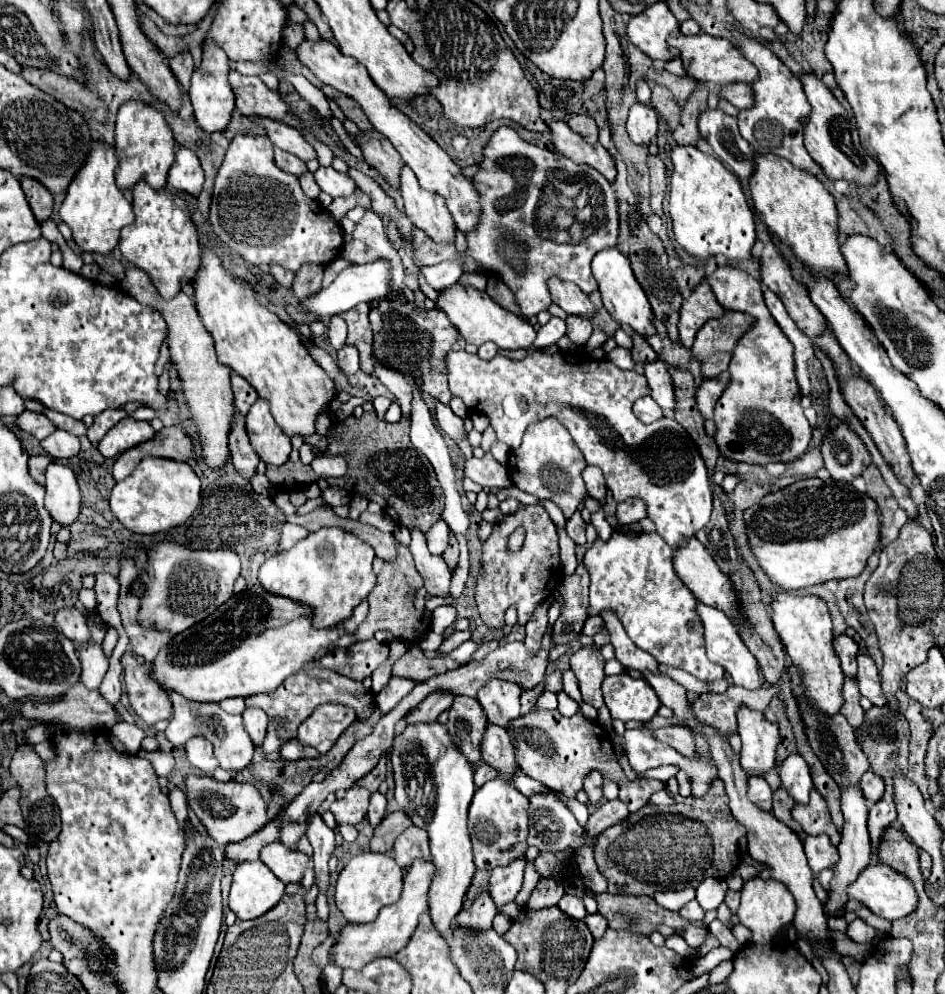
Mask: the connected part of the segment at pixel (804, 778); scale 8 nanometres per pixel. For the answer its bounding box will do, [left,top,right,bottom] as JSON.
[779,753,813,803]

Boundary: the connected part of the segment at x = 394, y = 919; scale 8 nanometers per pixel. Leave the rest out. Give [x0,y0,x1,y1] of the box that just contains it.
[331,859,437,969]

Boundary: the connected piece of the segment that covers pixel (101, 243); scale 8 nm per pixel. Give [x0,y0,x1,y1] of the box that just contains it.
[59,139,135,255]

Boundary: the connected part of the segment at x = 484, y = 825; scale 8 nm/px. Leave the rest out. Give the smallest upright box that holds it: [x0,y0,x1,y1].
[469,777,529,869]

